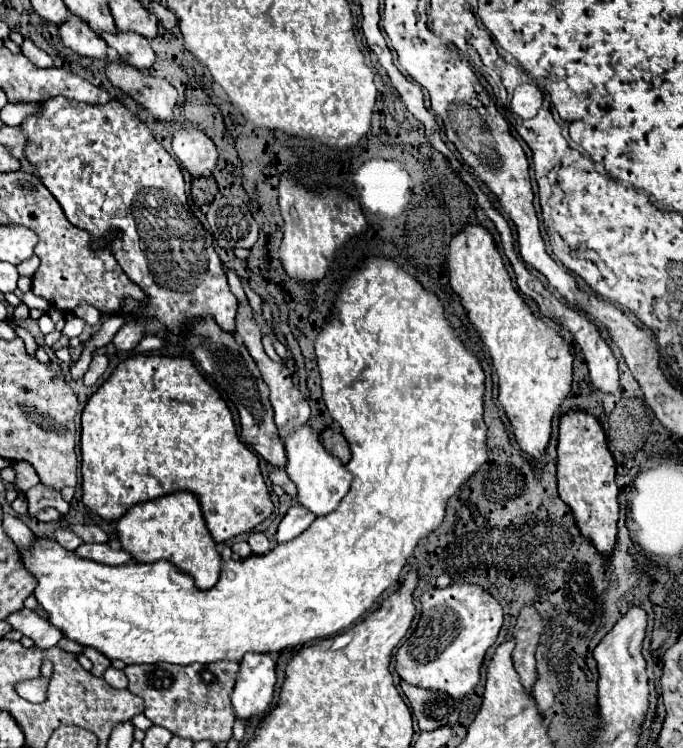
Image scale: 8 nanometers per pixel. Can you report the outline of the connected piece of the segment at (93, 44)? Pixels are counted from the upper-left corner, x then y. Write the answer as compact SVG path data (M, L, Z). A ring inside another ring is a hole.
M74 15L60 25L60 35L62 35L64 47L68 47L70 51L82 57L90 57L90 59L108 57L108 45L104 45L104 39L98 37L82 19Z

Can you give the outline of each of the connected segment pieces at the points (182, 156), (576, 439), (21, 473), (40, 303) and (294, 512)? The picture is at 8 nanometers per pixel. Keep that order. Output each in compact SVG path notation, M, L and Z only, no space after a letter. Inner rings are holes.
M178 129L172 139L172 151L192 177L212 177L218 153L214 143L200 129Z
M570 411L560 419L558 439L558 493L570 507L580 535L592 541L602 557L612 557L616 547L616 521L618 521L618 487L614 483L616 465L608 451L600 423L584 413Z
M26 461L22 463L12 463L12 469L16 471L16 481L14 481L14 489L18 493L26 493L28 489L32 489L36 483L38 483L38 477L36 477L36 471L32 469L32 465L28 465Z
M32 291L24 293L22 303L26 303L30 309L40 309L40 311L48 311L50 309L50 303L46 299L42 299L42 297L36 297Z
M292 505L292 507L288 509L288 513L284 515L284 519L280 521L280 525L278 525L276 543L286 543L286 541L298 537L304 529L310 527L310 523L312 523L314 519L316 519L316 517L314 517L308 509L300 507L300 505Z

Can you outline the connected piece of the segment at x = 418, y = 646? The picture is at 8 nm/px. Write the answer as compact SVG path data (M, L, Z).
M448 585L444 589L426 591L420 597L422 615L414 633L396 653L396 673L420 689L448 693L460 701L480 681L480 669L486 651L502 629L502 607L480 585Z

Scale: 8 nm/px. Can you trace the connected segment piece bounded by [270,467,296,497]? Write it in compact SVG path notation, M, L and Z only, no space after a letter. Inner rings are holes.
M270 467L270 481L274 483L274 485L280 485L290 497L294 497L294 485L292 485L292 481L286 477L286 471L284 469L280 469L280 467Z

